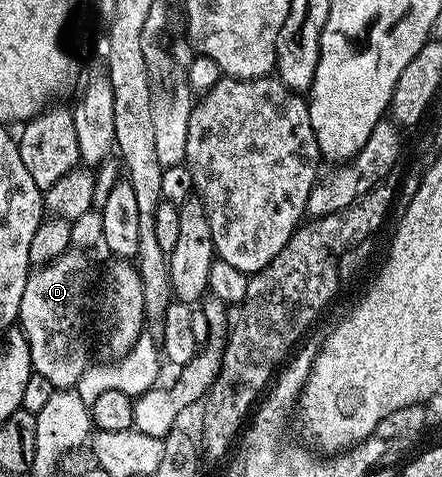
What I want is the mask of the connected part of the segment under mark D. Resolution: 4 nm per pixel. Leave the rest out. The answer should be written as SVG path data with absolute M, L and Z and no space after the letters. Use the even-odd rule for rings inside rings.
M78 249L66 251L61 257L34 268L25 281L17 326L28 341L32 372L46 377L49 385L57 389L74 388L89 366L87 290L91 287L91 257Z

